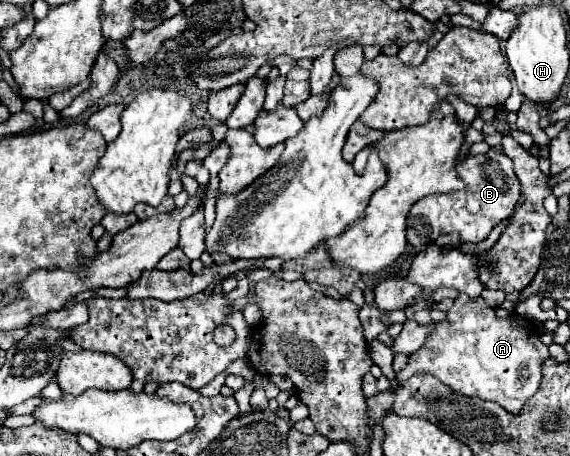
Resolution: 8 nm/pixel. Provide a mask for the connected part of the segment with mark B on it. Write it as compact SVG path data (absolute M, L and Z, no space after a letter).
M499 150L467 156L457 164L457 172L465 182L463 190L421 198L407 216L407 242L411 246L429 246L441 234L459 232L463 242L481 242L489 232L513 212L521 198L521 184L513 172L513 162Z

